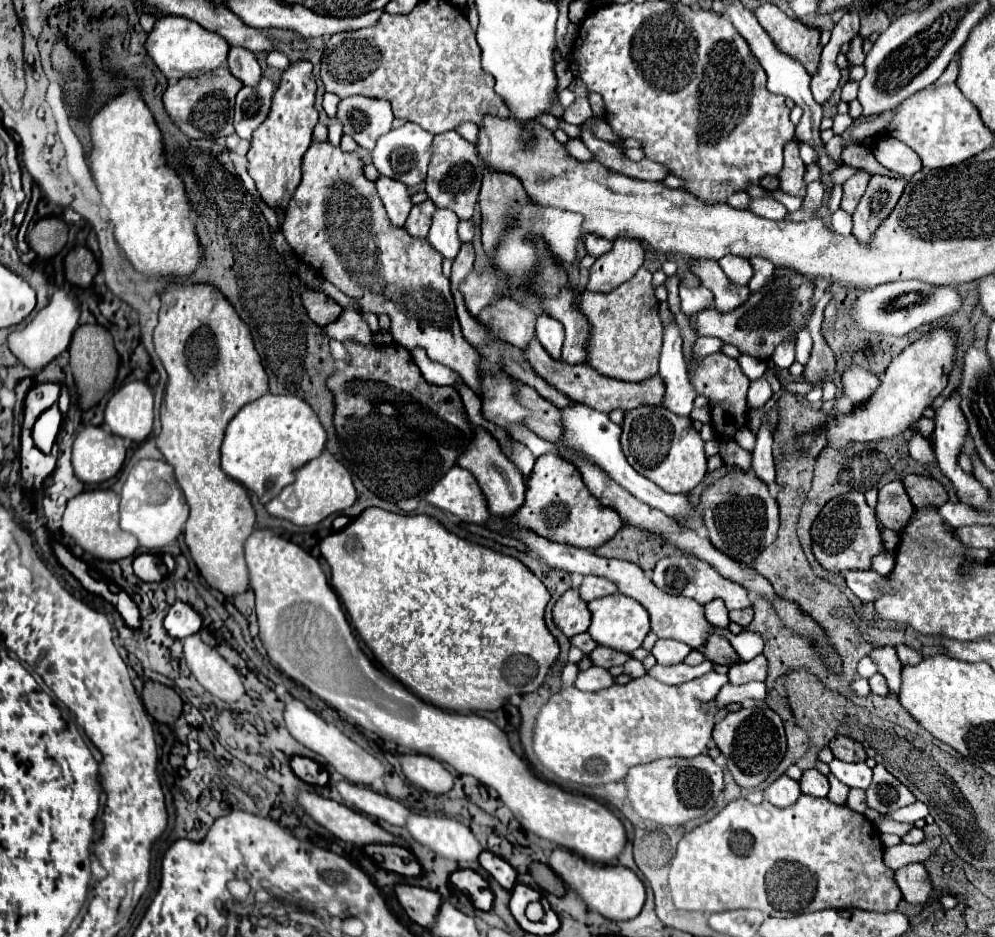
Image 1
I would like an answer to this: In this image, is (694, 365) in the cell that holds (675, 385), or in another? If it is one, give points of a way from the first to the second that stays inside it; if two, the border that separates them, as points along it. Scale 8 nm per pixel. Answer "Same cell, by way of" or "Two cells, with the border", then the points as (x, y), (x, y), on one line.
Two cells, with the border (675, 323), (678, 324), (679, 332), (682, 336), (683, 354), (687, 363), (688, 377), (697, 395)

